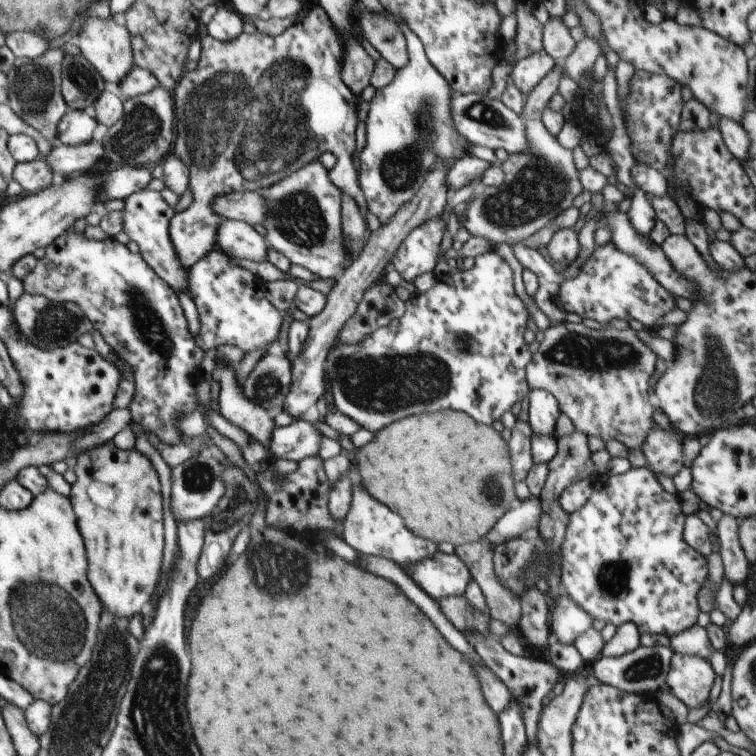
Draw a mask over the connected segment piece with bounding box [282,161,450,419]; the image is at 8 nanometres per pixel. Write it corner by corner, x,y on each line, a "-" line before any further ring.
441,161
433,166
430,174
426,176
426,180
419,183
415,191
415,195
402,207
385,225
370,233
367,243
364,245
362,252
354,258
352,262
344,268
344,272
340,276
334,278
336,286
327,296
326,306
309,320
309,333
304,341
302,350
292,363
291,383
288,394
286,395
282,411
289,413
294,419
303,418
304,412
314,406
318,400
326,392
326,378
324,371
326,369
326,360
331,348
338,343
339,334
343,324
352,318
356,312
363,294
374,283
382,280
386,273
391,270
386,268
390,264
392,257
397,249
400,248
401,242
422,223
426,223
433,218
440,217
446,208
446,194
449,188
446,184
447,172
450,163

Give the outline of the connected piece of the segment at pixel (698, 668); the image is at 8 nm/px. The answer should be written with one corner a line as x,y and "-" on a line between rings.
675,652
666,683
689,709
700,709
709,700
716,676
709,660

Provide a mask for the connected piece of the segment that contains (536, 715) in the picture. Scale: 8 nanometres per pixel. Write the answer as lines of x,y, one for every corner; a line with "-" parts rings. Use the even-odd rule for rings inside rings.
466,633
470,644
476,648
476,652
482,656
482,660
486,662
486,666
508,687
508,690
512,693
513,700
519,702
520,712
525,724
525,733
530,745
538,746
539,740
537,734
539,733
539,720
545,702
547,701
547,694
556,686
556,683
560,681
560,672
550,661
547,659
529,658
528,656
514,656
511,655
499,641
498,637
490,636
486,638
486,635
480,633

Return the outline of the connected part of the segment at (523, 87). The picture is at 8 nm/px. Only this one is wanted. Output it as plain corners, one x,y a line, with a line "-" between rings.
542,49
519,60
511,72
511,79
526,96
555,66
555,60

